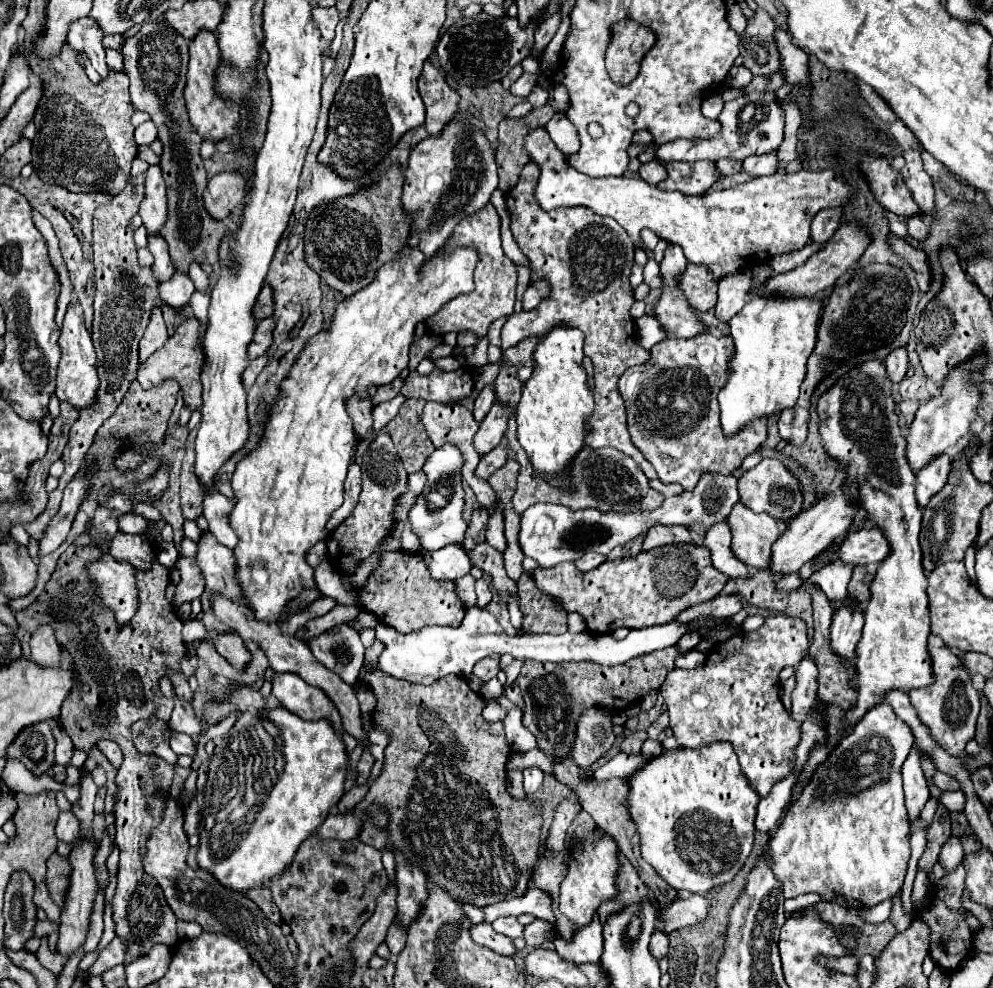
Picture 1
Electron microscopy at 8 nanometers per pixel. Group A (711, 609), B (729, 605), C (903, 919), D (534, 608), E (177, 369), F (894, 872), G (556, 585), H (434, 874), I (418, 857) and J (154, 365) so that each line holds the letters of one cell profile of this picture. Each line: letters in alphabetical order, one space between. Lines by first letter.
A B
C
D
E J
F
G
H I

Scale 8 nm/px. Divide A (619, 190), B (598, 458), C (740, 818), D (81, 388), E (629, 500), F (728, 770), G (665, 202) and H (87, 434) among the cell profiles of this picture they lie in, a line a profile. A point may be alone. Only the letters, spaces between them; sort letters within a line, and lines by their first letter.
A G
B E
C F
D
H

